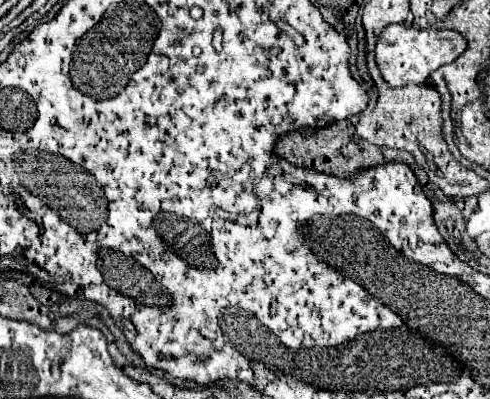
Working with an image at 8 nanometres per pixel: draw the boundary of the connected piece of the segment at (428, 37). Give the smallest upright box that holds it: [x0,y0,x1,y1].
[376,24,468,86]

